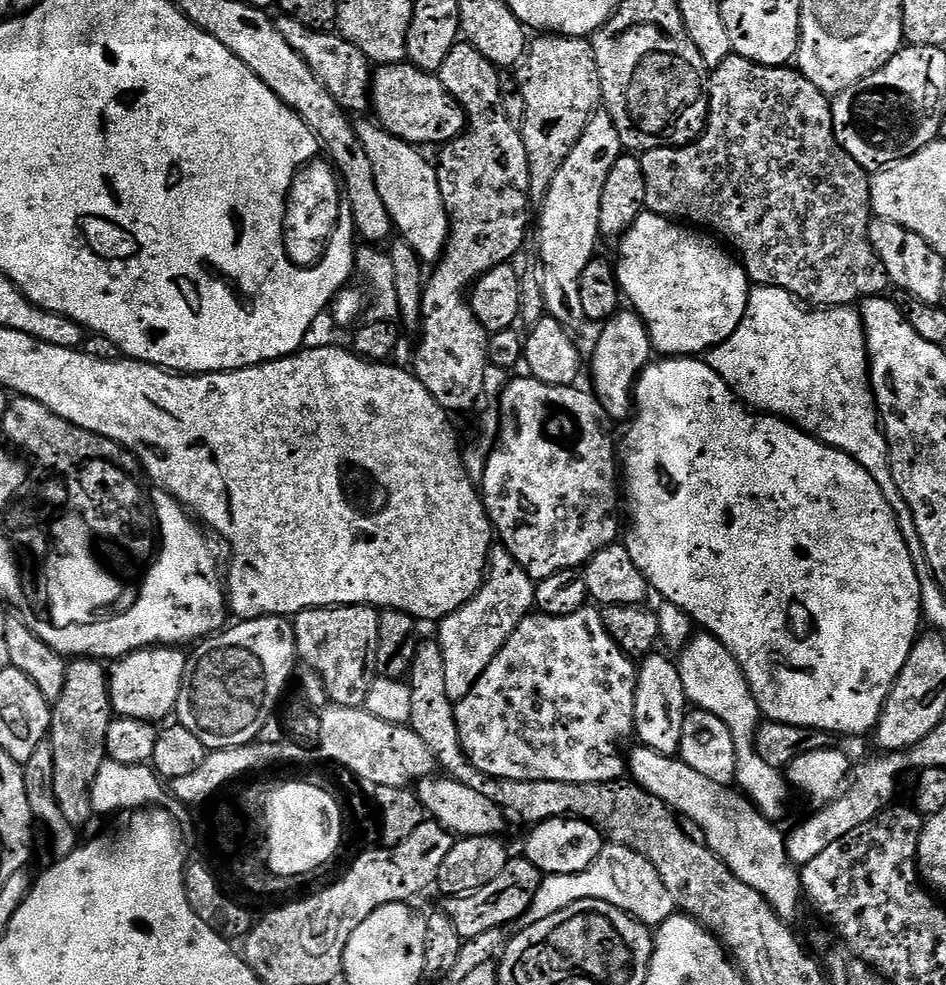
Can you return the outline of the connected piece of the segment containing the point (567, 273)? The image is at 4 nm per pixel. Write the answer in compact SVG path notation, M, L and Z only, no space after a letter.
M597 111L558 170L554 174L554 182L550 182L550 190L544 195L540 208L540 260L544 263L544 276L542 287L544 290L544 307L547 315L553 316L562 326L569 330L576 330L580 323L585 323L582 310L581 291L579 283L582 282L583 271L597 255L596 240L600 235L600 207L602 206L602 192L606 190L606 178L610 178L610 170L622 155L622 145L618 138L618 130L612 125L607 111Z

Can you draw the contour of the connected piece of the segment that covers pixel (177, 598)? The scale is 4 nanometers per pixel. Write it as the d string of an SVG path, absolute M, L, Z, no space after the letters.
M192 520L185 522L184 536L169 535L165 539L167 550L163 569L150 581L151 588L146 590L140 606L132 608L132 613L121 611L120 620L105 618L96 626L86 626L86 630L55 631L51 626L44 626L39 629L39 636L65 658L115 662L140 648L180 646L183 640L195 641L221 631L226 624L226 588L222 583L222 572L216 569L212 548L200 533L201 525Z

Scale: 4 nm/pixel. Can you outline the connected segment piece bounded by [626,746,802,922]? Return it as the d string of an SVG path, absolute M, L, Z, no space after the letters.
M636 746L633 752L627 753L626 768L630 776L632 772L631 779L645 792L668 805L677 817L683 818L689 825L692 823L694 827L700 828L699 835L708 849L735 876L742 878L746 886L758 890L758 894L770 902L772 909L782 919L795 921L795 916L800 912L800 904L802 908L800 872L797 865L788 858L785 833L780 833L773 821L755 807L744 809L740 805L741 797L735 791L702 778L698 770L690 770L690 766L686 766L686 762L676 756L658 754L658 750Z

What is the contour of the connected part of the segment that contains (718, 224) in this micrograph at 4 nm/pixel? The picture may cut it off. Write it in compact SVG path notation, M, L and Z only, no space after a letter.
M792 66L752 70L756 72L728 71L716 70L711 73L708 81L708 123L704 133L697 140L685 144L683 148L655 148L639 157L642 174L646 174L645 209L659 216L666 216L673 222L687 222L697 229L707 230L723 238L742 261L749 281L753 285L781 288L805 305L815 306L820 310L847 308L859 305L860 301L869 300L872 296L885 295L889 291L887 288L890 288L888 271L886 266L882 266L868 237L868 227L874 219L870 198L872 181L865 168L858 166L858 162L854 162L854 158L850 158L850 154L846 154L846 150L838 142L832 117L832 100L825 92L818 90L814 82L807 80L799 70Z

